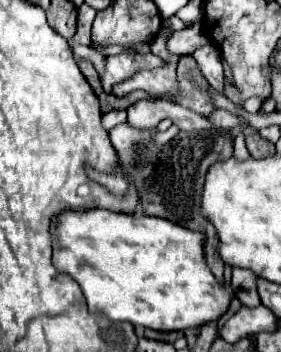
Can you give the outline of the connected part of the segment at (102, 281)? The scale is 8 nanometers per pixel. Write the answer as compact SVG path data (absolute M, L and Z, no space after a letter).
M106 208L92 210L62 210L52 222L52 248L54 266L74 278L88 302L92 314L104 314L114 322L130 322L152 330L186 330L202 326L210 320L220 320L228 310L232 286L216 282L214 274L204 262L204 234L164 222L164 218L152 218L142 212L124 214Z

